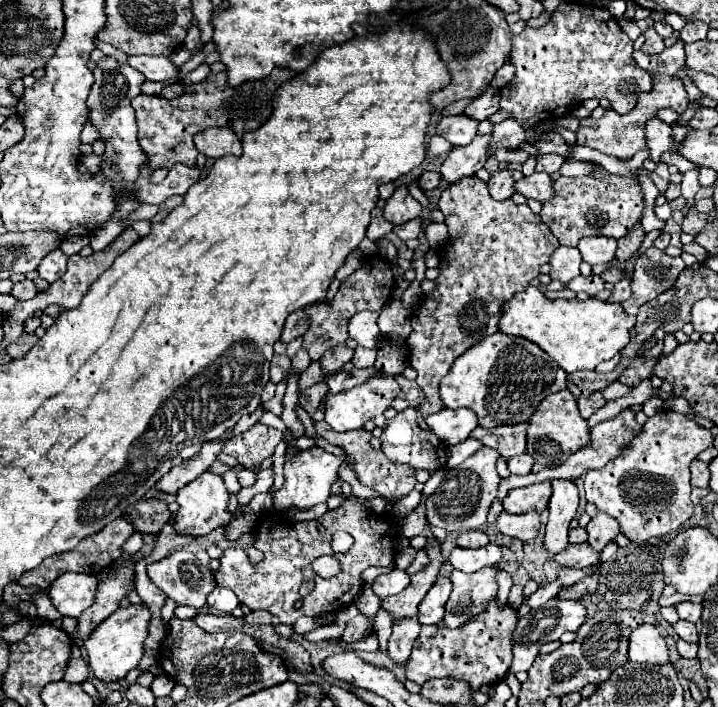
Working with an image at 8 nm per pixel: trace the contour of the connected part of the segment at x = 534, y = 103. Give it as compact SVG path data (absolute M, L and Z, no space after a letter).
M563 3L553 11L549 25L539 27L539 29L527 27L519 35L513 37L513 49L511 49L509 61L515 65L515 79L509 81L505 87L501 87L499 111L491 115L489 121L497 125L513 117L525 131L529 131L547 119L563 117L575 105L579 105L585 99L593 99L593 97L609 99L611 109L619 115L625 115L637 105L637 97L619 93L617 91L619 83L623 79L635 79L641 85L641 91L651 91L651 85L653 85L651 75L639 65L635 65L631 53L633 53L633 41L623 33L615 17L605 7L593 7L593 5L583 5L583 3Z

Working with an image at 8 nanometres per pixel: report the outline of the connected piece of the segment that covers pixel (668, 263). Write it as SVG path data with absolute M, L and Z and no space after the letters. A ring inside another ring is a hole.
M649 247L635 261L635 269L631 277L633 295L631 299L621 303L625 313L637 315L643 303L653 301L657 295L671 289L683 269L685 263L681 257L669 257L665 251L659 251L657 247Z

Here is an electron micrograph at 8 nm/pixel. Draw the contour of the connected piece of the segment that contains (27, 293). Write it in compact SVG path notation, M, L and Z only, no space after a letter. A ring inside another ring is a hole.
M21 281L21 283L15 283L13 285L13 291L11 291L11 295L15 297L15 299L19 299L19 301L25 301L25 299L33 299L35 295L37 295L37 287L35 287L35 283L33 281Z

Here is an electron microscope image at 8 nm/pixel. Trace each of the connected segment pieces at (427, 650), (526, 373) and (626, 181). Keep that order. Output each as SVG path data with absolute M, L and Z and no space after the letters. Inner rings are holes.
M491 601L485 613L477 615L471 623L465 623L459 629L449 629L445 625L425 625L419 637L413 643L413 651L407 661L407 679L423 685L429 679L441 675L455 675L455 679L463 679L471 685L471 689L479 689L483 683L495 683L505 677L509 671L513 653L511 653L511 631L517 623L517 611L509 607L497 607Z
M497 331L455 359L449 375L441 381L441 399L447 409L471 409L481 427L515 425L529 421L547 395L563 391L565 377L567 373L543 349Z
M611 175L607 179L595 177L559 177L555 181L555 199L547 201L541 211L543 223L551 229L561 245L577 247L581 237L605 235L621 239L643 217L643 191L637 177Z

